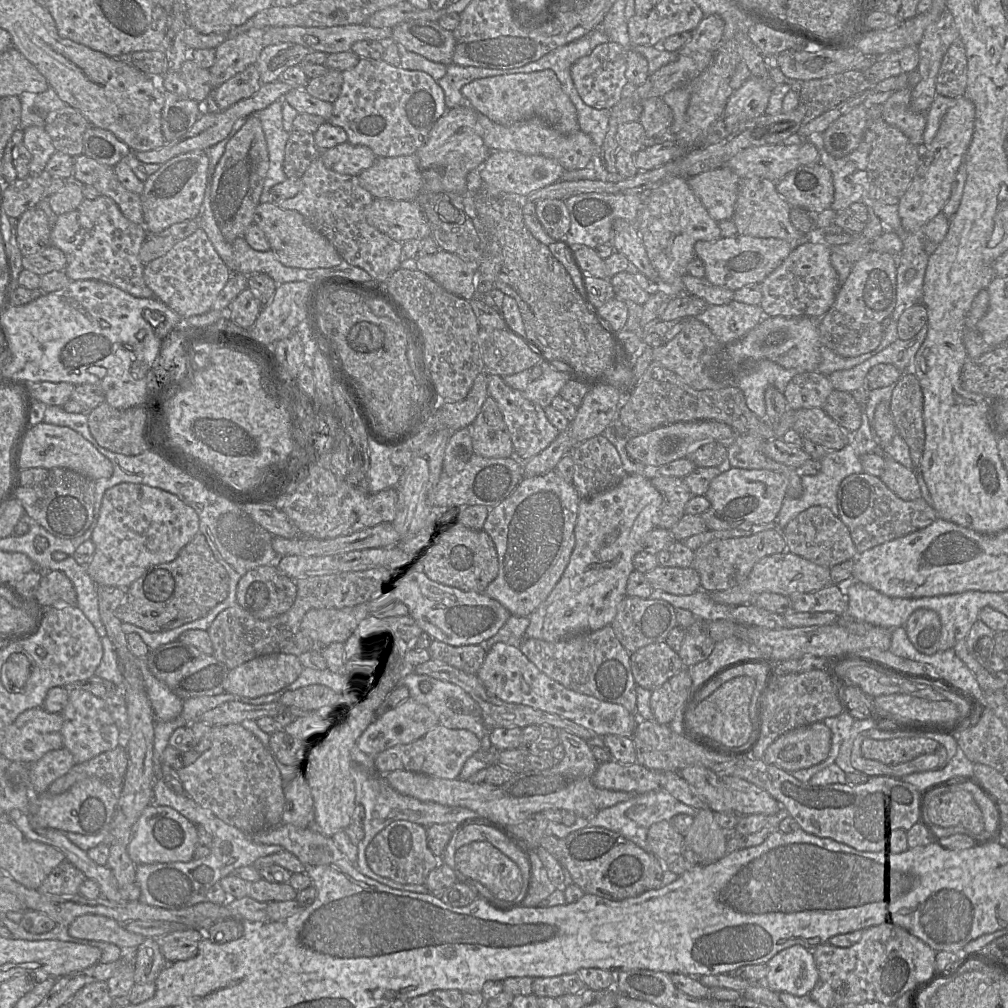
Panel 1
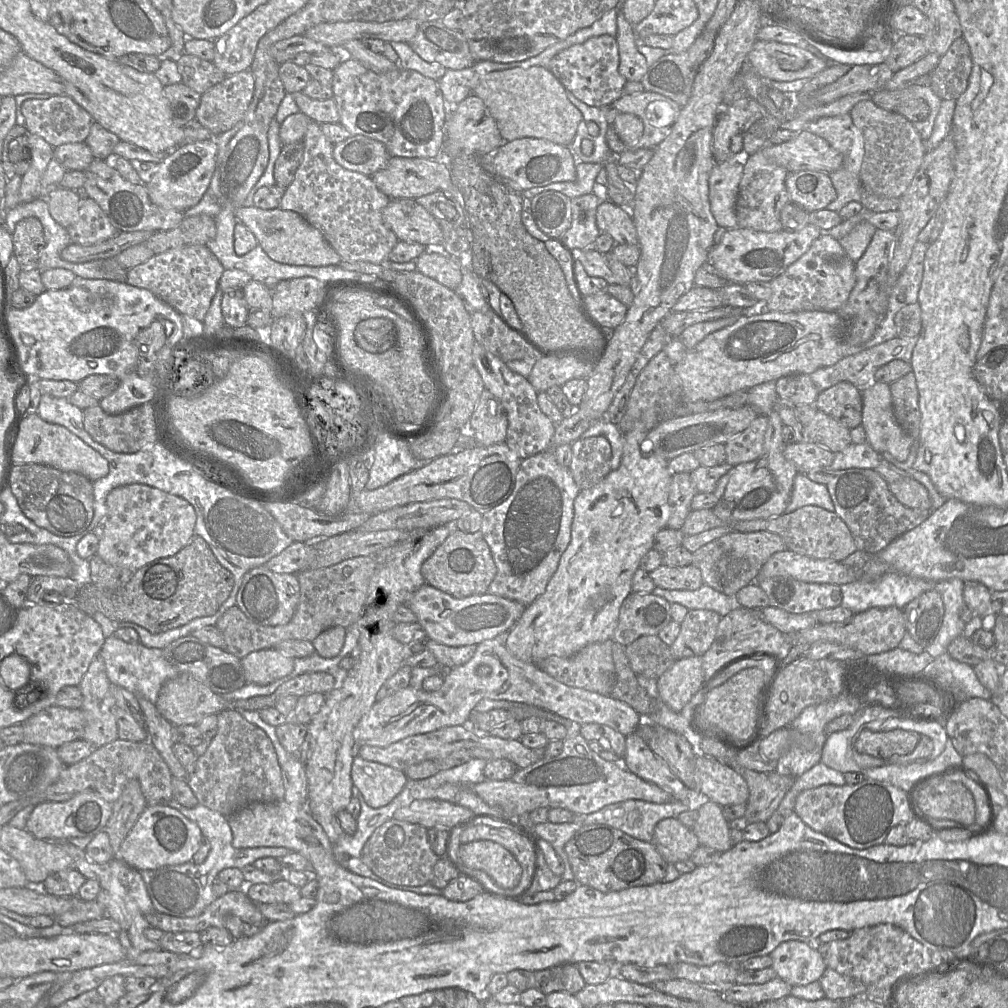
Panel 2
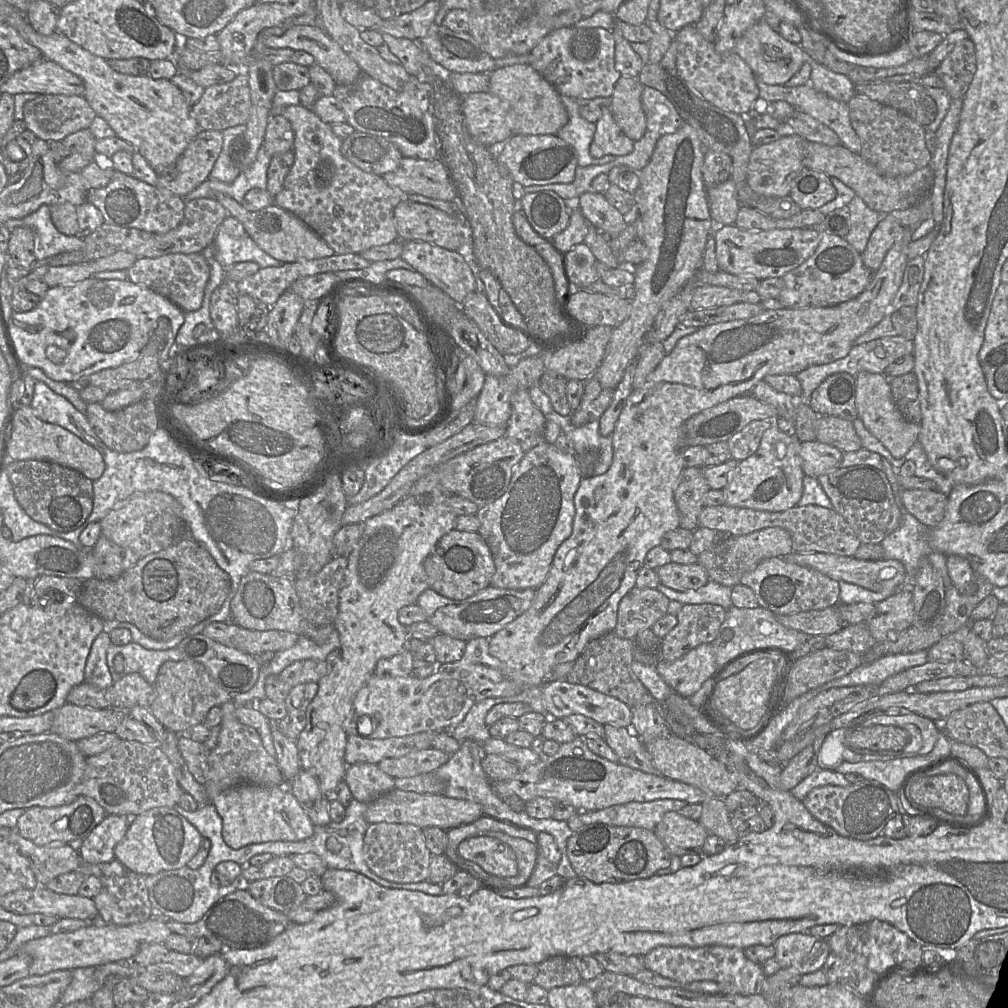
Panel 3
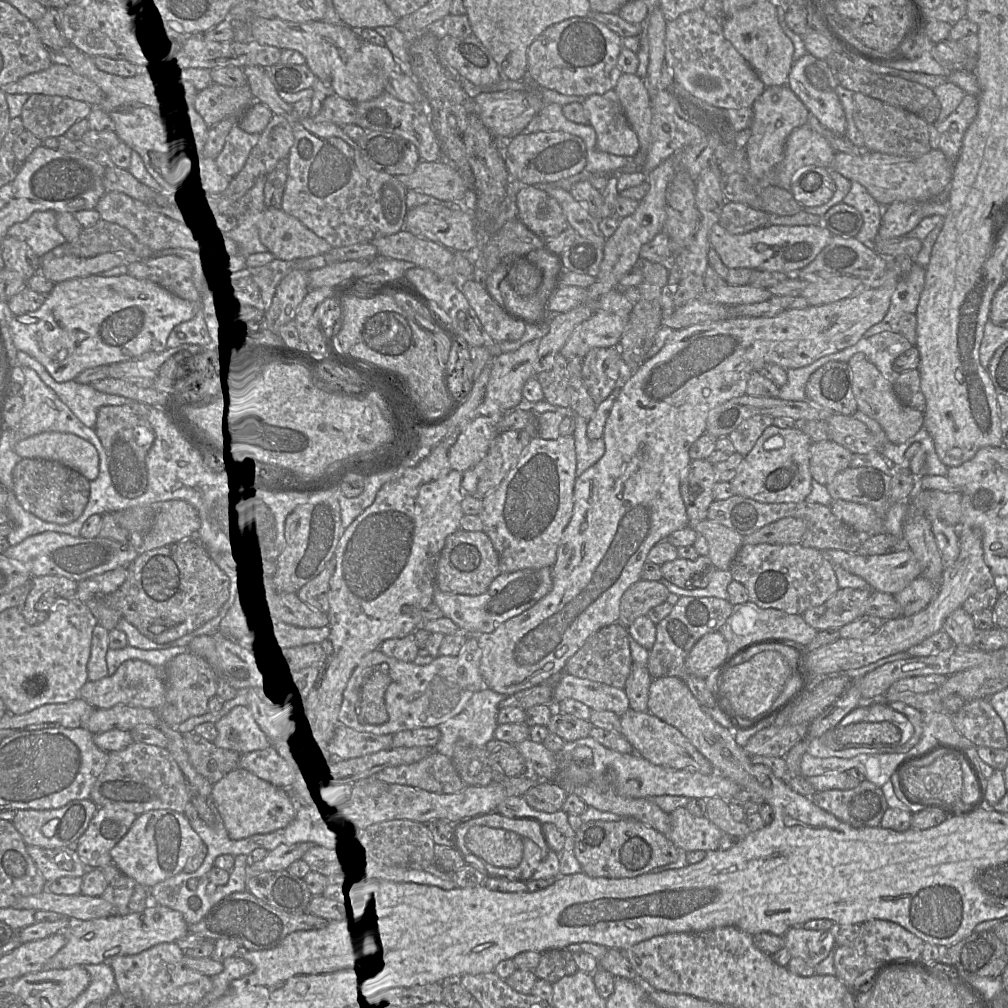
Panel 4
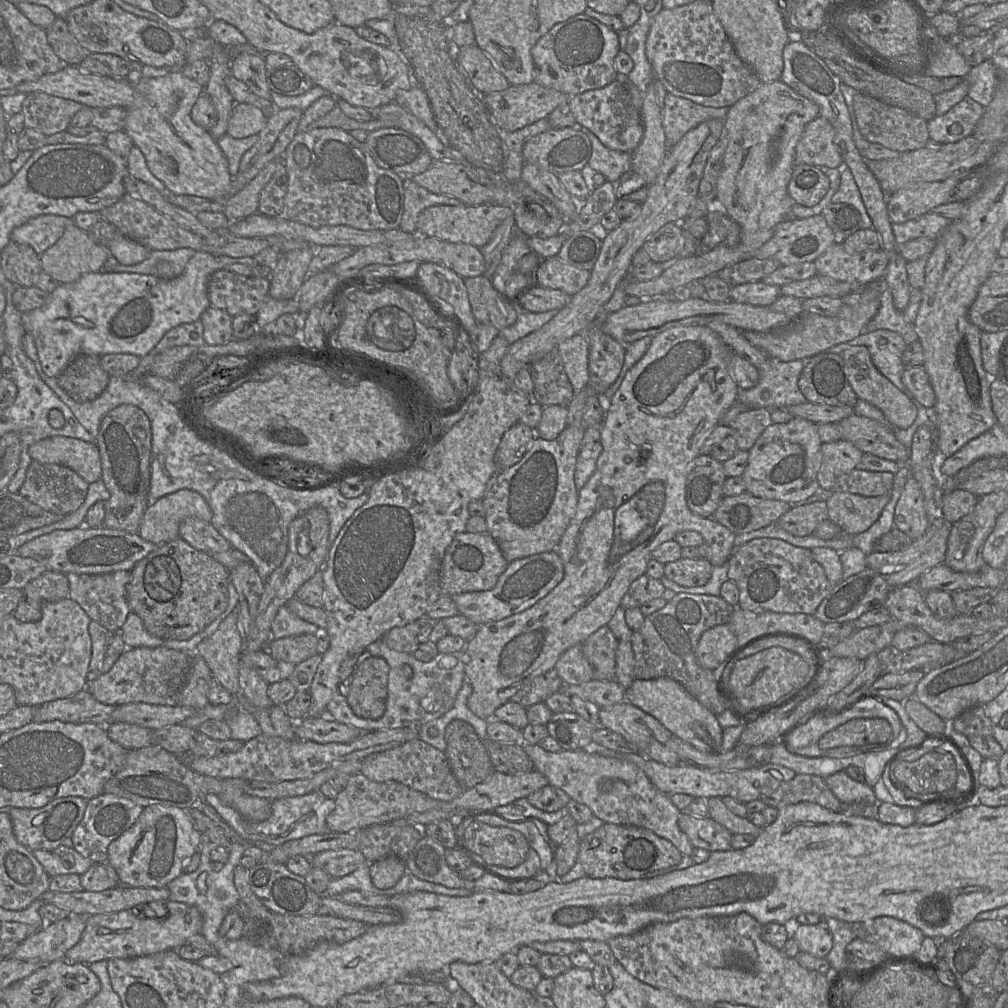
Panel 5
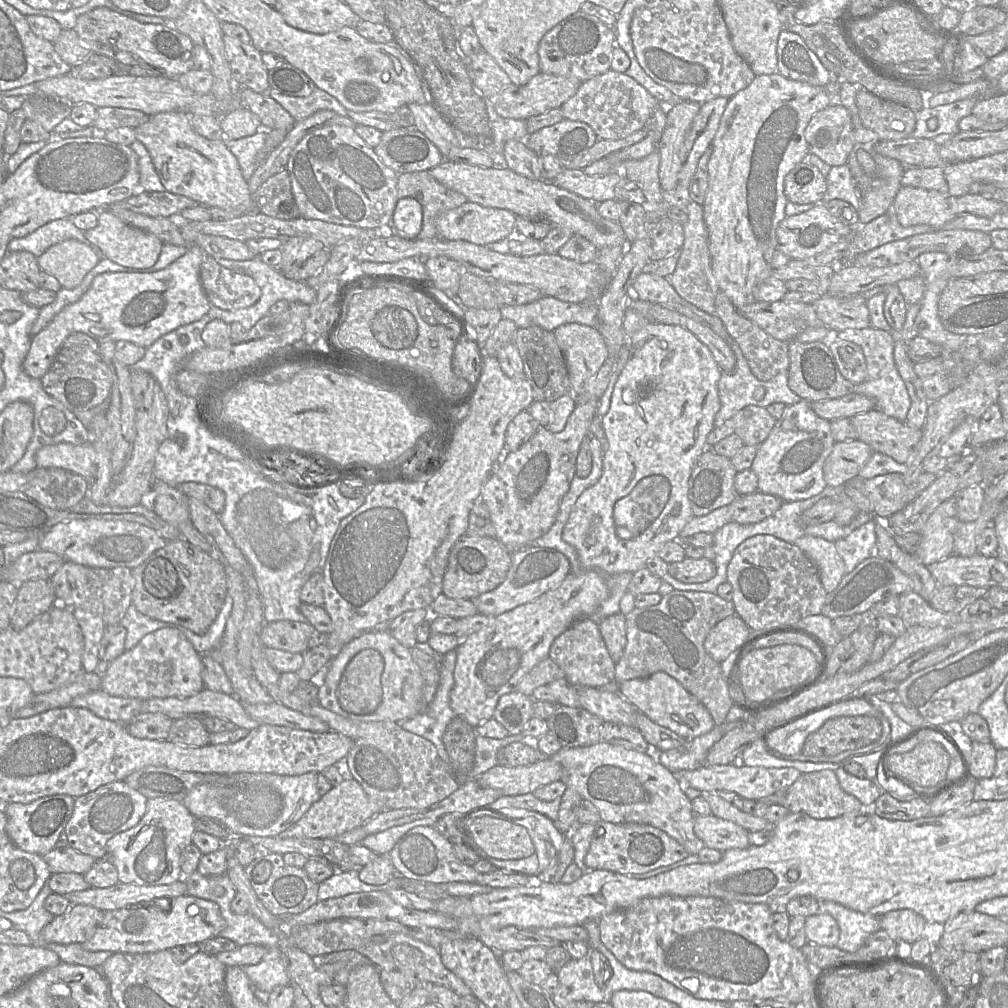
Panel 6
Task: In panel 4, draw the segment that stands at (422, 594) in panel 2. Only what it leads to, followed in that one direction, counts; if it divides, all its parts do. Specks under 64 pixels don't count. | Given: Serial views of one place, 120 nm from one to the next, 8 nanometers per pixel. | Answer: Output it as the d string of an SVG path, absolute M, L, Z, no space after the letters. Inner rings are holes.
M543 567L501 573L492 581L486 592L475 596L445 593L436 588L433 603L441 609L445 617L459 627L461 633L469 635L468 637L490 633L500 624L532 607L551 590L551 570L551 567Z

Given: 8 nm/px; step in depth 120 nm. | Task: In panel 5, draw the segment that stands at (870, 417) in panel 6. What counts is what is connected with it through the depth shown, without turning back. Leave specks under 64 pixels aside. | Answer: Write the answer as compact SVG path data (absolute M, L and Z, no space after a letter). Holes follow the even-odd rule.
M855 412L839 424L842 428L842 439L852 443L864 454L909 466L910 450L897 440L893 428Z

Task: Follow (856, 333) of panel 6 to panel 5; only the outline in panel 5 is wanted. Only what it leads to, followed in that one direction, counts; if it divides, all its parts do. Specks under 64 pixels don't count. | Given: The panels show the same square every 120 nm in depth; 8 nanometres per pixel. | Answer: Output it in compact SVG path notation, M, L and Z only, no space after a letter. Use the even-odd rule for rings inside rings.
M887 329L864 331L848 342L831 347L828 352L840 355L851 346L866 346L879 372L910 399L913 399L902 382L902 374L906 368L901 358L907 344L901 334Z

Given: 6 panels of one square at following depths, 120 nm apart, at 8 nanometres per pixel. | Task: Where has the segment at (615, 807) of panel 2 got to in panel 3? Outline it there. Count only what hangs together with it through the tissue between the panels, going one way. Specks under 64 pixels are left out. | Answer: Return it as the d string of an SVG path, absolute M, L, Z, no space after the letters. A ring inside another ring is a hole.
M658 799L648 802L629 802L601 810L579 812L584 825L603 823L613 826L639 827L654 831L667 812L679 812L687 802L676 799Z

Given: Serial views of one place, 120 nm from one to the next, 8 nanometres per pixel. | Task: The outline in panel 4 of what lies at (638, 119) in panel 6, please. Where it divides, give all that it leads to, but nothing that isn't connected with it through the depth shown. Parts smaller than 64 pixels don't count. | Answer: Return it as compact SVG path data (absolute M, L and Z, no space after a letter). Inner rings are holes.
M614 89L585 97L582 106L596 132L598 150L629 158L636 155L637 134L629 125Z

